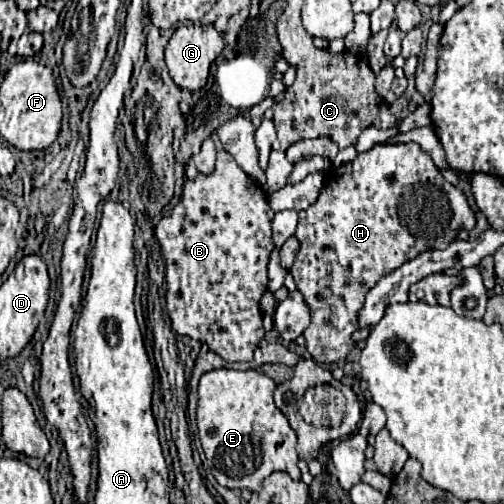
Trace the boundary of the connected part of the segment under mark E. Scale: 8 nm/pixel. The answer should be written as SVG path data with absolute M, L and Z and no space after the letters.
M212 369L208 373L204 373L200 377L200 385L198 385L198 431L200 431L200 441L202 441L202 447L204 447L204 453L206 453L206 459L208 459L208 467L212 471L212 475L216 477L216 481L228 489L248 489L248 491L260 491L262 489L262 481L274 473L274 471L286 471L294 481L300 481L300 469L298 469L298 453L296 453L296 433L294 429L290 427L288 419L282 415L282 411L274 405L274 389L276 389L276 383L264 375L262 371L256 371L256 369L248 369L248 371L234 371L234 369Z

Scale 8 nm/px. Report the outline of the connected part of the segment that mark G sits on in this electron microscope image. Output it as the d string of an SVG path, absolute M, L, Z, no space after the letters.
M202 25L202 27L178 27L166 47L166 65L170 71L172 81L180 89L188 91L198 91L206 85L208 71L212 61L220 55L224 49L224 39L222 35L214 29L214 25Z

